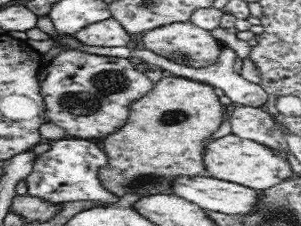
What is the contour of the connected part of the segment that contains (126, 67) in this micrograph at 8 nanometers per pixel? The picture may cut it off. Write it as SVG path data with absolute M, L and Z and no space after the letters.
M67 49L44 63L46 76L40 86L46 105L44 116L48 122L64 128L69 138L103 138L121 129L127 122L131 105L154 87L154 82L148 78L148 75L137 71L133 67L135 64L128 58L119 58L111 54L96 55L77 49Z

